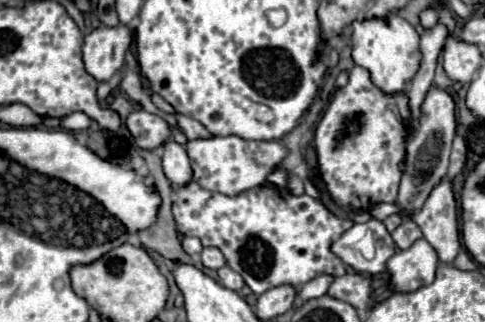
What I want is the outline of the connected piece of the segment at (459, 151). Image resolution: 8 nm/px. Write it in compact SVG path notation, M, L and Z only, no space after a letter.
M457 135L453 141L450 164L447 177L454 181L456 176L462 173L462 169L467 159L467 145L463 137Z

